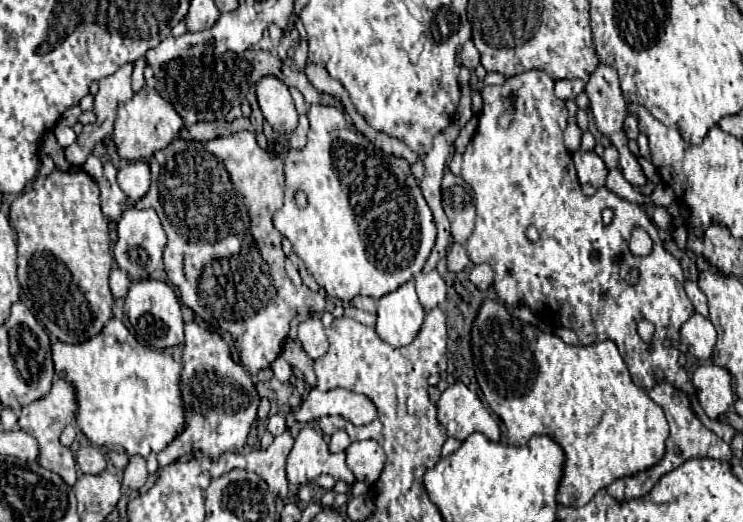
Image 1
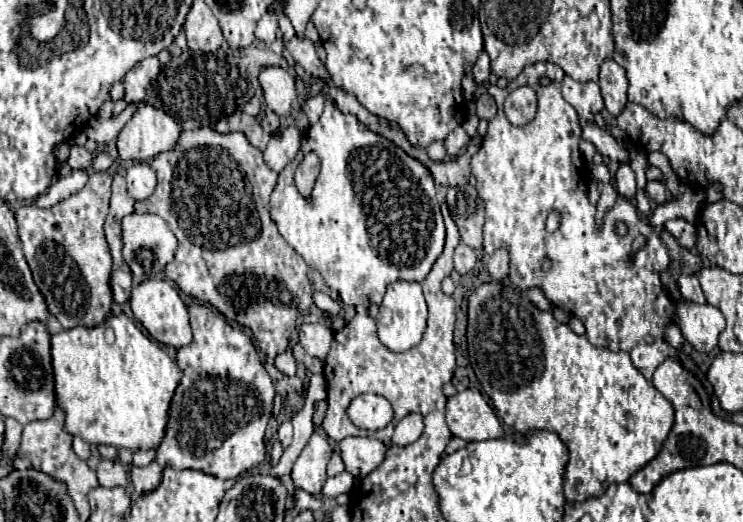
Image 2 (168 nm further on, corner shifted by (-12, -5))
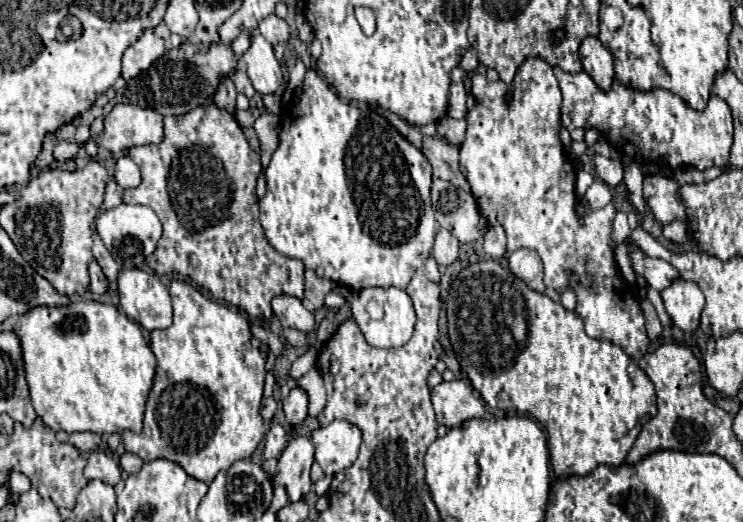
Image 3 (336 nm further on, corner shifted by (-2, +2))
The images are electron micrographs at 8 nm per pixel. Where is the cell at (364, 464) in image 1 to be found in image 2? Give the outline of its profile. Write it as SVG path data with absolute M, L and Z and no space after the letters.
M346 437L340 441L340 455L346 463L346 471L354 477L370 475L384 461L386 451L388 445L374 437Z

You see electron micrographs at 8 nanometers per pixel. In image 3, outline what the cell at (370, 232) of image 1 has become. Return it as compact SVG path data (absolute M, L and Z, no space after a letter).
M314 68L306 70L306 78L304 78L304 86L302 86L298 102L294 102L280 116L280 144L278 144L276 152L272 154L272 160L266 168L266 182L268 182L268 190L266 190L266 196L260 200L260 222L262 222L268 242L280 254L302 260L304 266L314 270L318 276L346 284L352 290L362 290L362 288L370 288L370 286L378 286L378 288L396 286L396 288L404 290L408 286L408 282L412 280L414 272L420 266L424 266L426 258L430 256L430 250L434 244L434 234L440 228L434 218L432 204L430 204L432 166L426 160L426 156L418 148L414 148L382 114L370 110L368 106L342 102L340 96L336 96L336 92L326 84L326 80Z

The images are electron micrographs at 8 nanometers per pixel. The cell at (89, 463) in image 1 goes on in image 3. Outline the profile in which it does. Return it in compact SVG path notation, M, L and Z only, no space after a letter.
M94 450L88 456L88 464L84 468L84 476L88 480L102 480L102 482L114 486L114 484L120 482L122 470L120 470L120 466L116 464L116 460L112 456L108 456L106 452Z

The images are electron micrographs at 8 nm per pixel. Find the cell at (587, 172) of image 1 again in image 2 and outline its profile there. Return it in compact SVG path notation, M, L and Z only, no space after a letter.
M598 181L598 191L600 191L600 201L598 201L596 205L597 212L595 215L595 221L597 227L601 227L603 224L602 218L604 213L614 205L618 193L616 193L616 189L614 189L612 183L600 183L600 181Z

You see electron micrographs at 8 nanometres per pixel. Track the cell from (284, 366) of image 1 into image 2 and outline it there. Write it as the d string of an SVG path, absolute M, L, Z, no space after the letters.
M288 349L286 353L282 353L282 355L278 355L278 357L274 359L274 365L276 365L284 375L288 375L288 377L294 377L294 375L296 375L296 361L294 361L290 349Z

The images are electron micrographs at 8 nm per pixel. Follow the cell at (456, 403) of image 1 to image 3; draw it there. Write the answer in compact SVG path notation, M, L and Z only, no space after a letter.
M466 378L440 382L432 388L432 400L438 424L448 428L462 424L468 418L482 418L486 414L483 401Z

